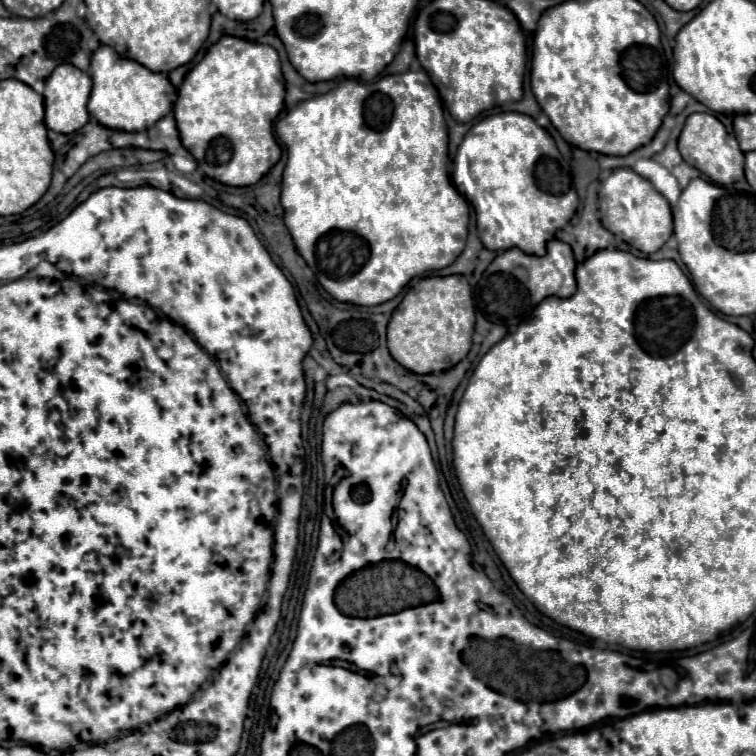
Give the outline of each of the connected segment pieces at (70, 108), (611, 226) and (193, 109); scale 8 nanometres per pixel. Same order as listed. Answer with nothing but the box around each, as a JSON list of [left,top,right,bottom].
[[44,63,92,133],[598,169,672,253],[174,35,285,187]]

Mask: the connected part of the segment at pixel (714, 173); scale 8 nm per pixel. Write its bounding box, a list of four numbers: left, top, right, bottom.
[678,113,744,185]

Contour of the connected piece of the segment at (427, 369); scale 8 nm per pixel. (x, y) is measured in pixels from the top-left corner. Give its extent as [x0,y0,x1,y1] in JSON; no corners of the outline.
[388,275,474,373]

